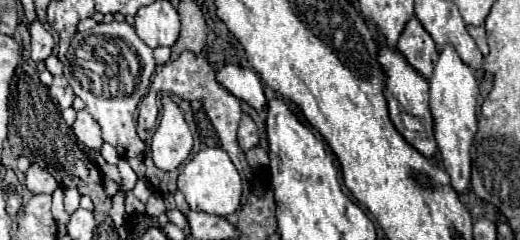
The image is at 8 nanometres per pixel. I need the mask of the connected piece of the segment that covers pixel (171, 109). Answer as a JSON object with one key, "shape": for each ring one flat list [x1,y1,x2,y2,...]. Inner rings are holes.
{"shape":[[162,106,162,118,150,138,152,162,164,172,174,172,192,150,192,130,180,106]]}

